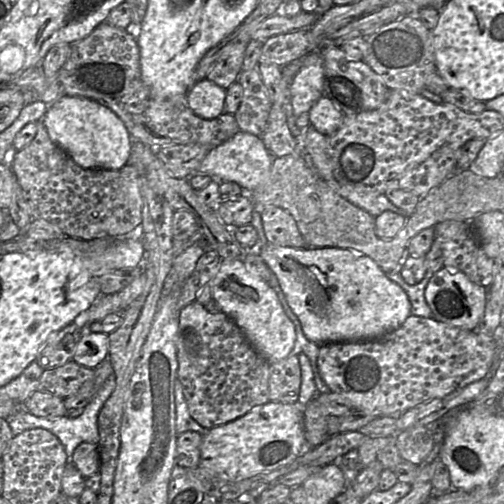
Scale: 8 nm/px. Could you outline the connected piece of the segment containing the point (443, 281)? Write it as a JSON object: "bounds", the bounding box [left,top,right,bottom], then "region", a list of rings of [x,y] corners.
{"bounds":[424,267,488,330],"region":[[[443,267],[429,280],[425,288],[424,296],[426,303],[436,320],[460,329],[475,330],[485,310],[488,290],[483,286],[472,282],[464,273]]]}

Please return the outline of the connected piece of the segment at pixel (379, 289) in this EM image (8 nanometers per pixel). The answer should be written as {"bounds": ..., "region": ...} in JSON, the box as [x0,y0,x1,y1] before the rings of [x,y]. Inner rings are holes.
{"bounds":[256,243,411,344],"region":[[[270,243],[256,250],[276,276],[304,335],[316,344],[377,340],[411,315],[405,291],[366,255],[335,247],[297,249]]]}

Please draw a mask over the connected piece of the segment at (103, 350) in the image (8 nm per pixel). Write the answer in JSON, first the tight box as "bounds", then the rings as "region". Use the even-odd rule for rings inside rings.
{"bounds":[72,332,109,369],"region":[[[85,332],[76,346],[72,360],[82,366],[95,369],[108,358],[109,347],[108,334]]]}

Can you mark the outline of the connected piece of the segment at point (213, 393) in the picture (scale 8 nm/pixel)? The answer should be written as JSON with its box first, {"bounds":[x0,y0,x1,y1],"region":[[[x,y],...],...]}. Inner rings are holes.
{"bounds":[177,302,270,429],"region":[[[192,302],[179,312],[177,378],[182,383],[191,417],[212,429],[234,421],[269,400],[270,364],[224,313],[210,313]]]}

